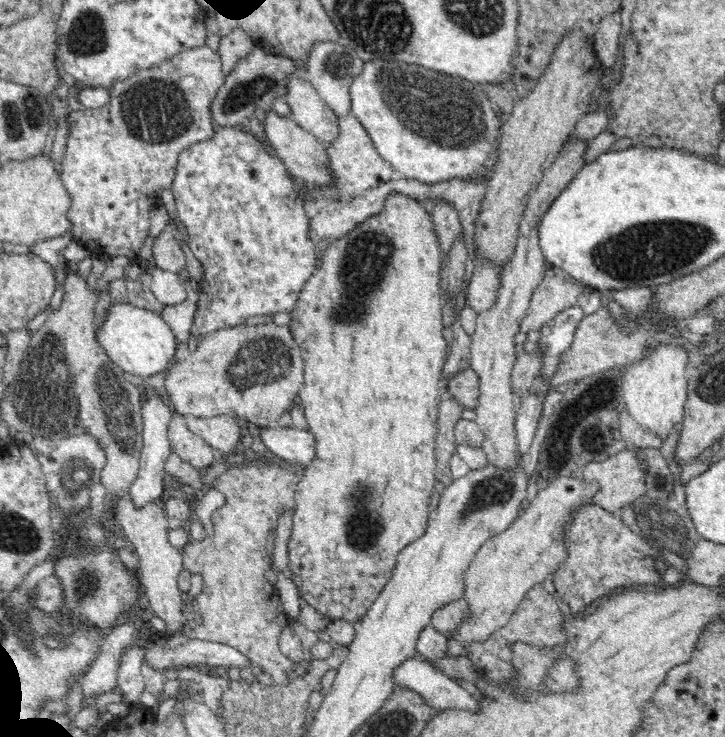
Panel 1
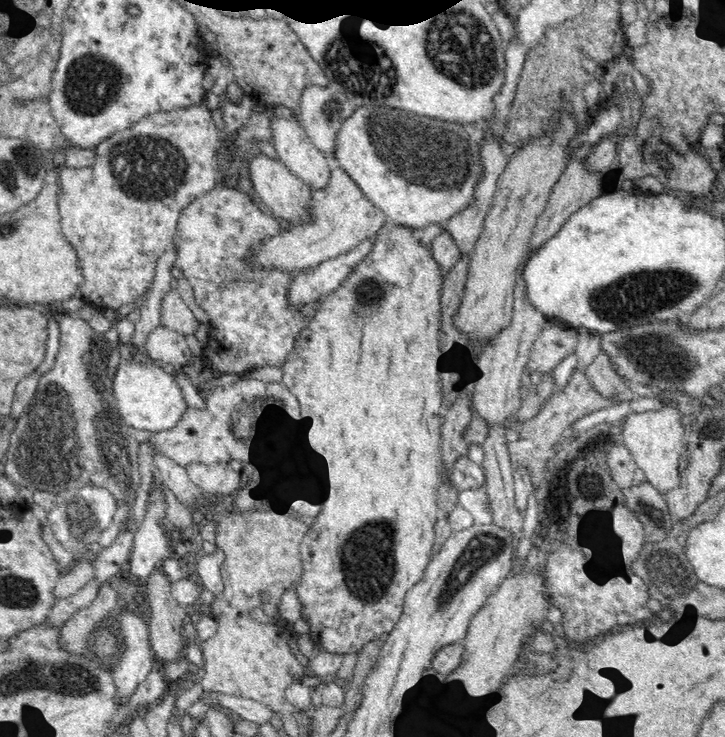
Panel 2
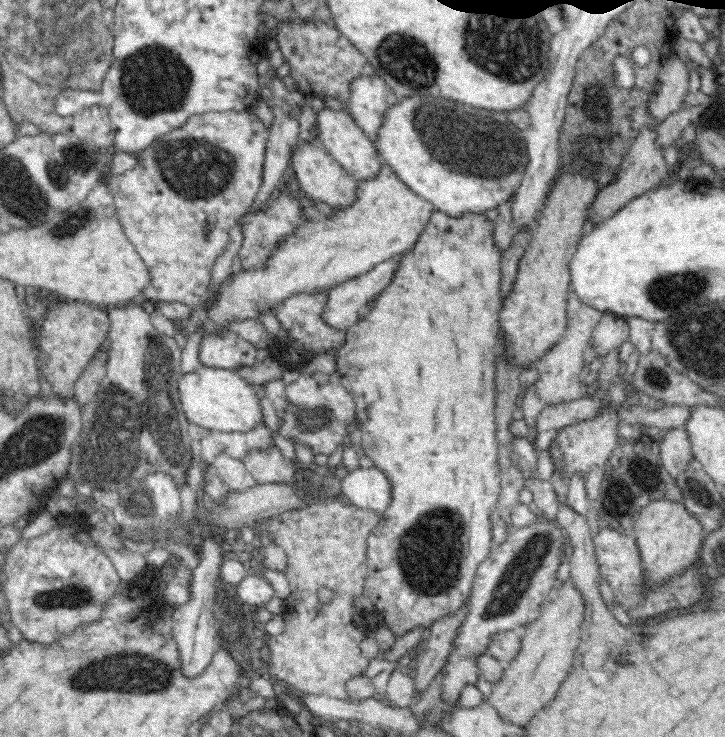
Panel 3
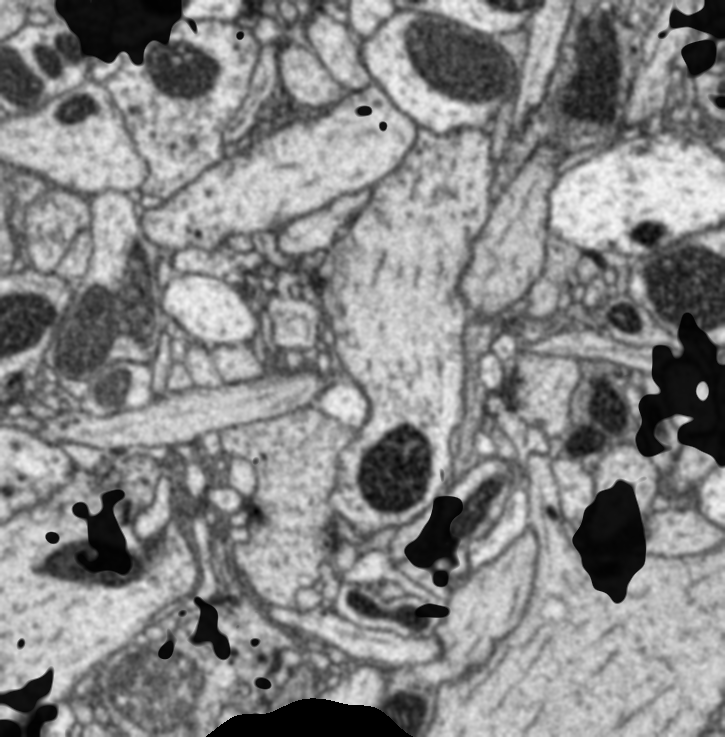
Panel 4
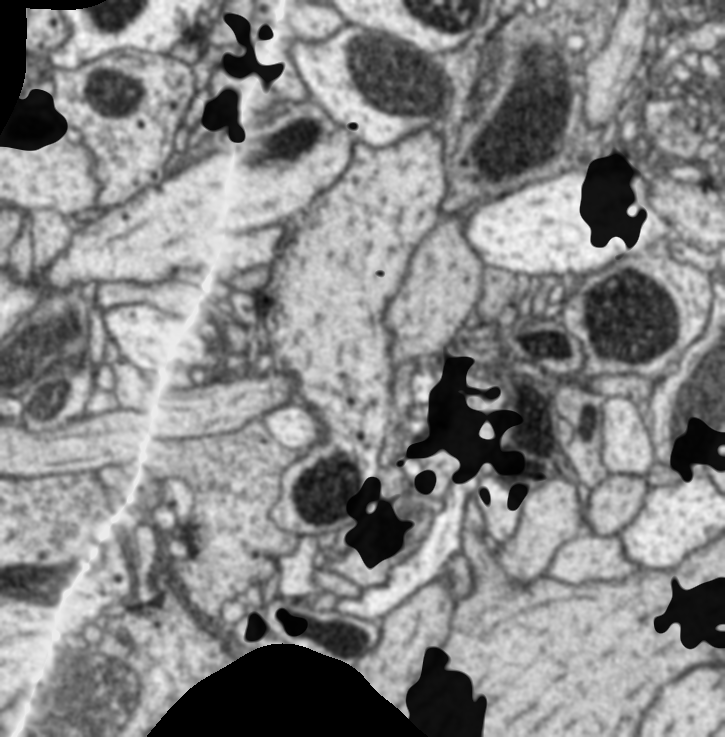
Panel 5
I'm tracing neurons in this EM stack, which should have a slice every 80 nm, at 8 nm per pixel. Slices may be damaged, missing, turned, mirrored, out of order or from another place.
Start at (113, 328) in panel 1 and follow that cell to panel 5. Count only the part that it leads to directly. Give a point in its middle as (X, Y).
(150, 339)

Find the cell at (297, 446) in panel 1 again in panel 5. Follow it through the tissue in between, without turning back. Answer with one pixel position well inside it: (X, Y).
(297, 428)

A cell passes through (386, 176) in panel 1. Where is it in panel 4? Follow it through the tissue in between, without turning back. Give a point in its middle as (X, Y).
(305, 166)

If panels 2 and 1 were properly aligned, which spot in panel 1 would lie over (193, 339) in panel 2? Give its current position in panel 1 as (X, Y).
(197, 289)

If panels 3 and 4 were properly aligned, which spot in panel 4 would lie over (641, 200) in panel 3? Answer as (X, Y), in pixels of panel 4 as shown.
(629, 135)

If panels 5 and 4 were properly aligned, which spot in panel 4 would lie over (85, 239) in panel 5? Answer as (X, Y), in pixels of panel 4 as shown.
(152, 218)

